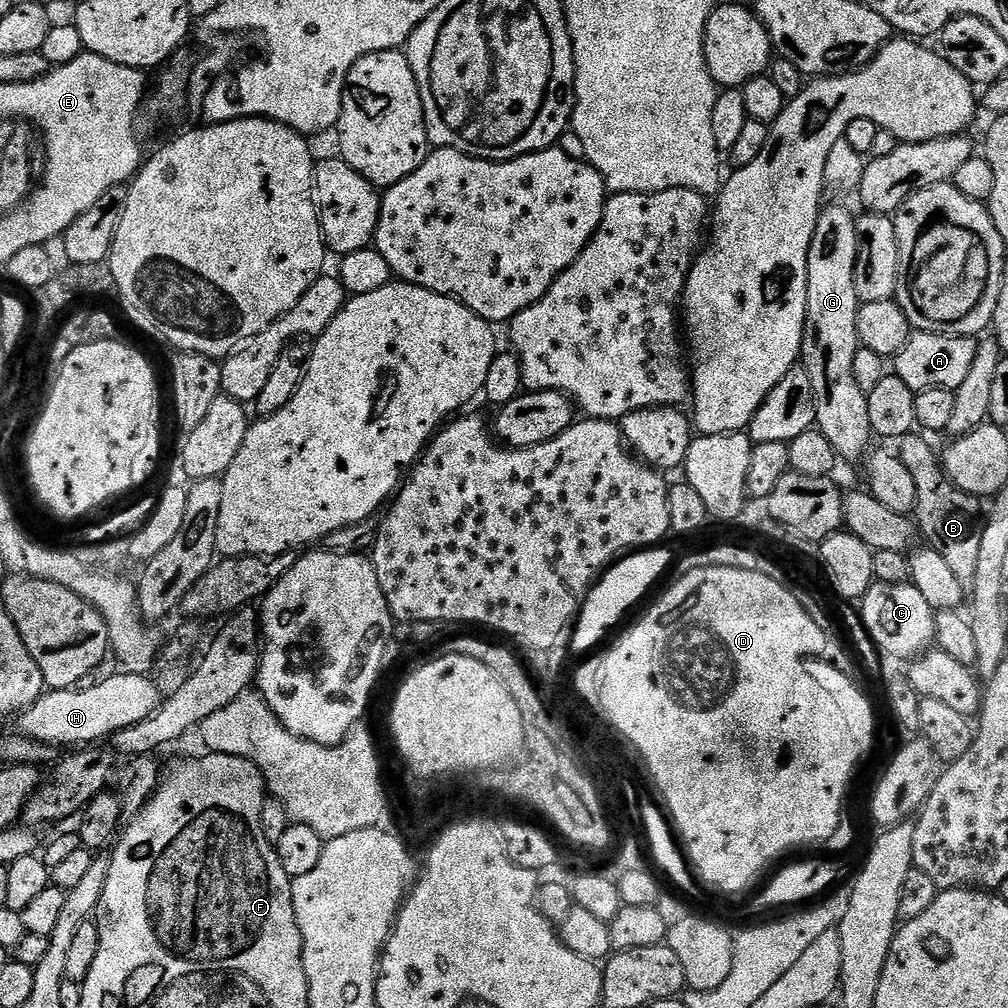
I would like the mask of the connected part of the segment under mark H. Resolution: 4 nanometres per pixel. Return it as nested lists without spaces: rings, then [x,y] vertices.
[[[123,670],[117,672],[117,676],[108,676],[97,684],[89,683],[87,687],[45,691],[25,712],[19,713],[19,731],[44,744],[92,746],[107,741],[118,730],[142,722],[142,718],[150,718],[162,702],[159,686],[148,680],[152,678],[147,675],[134,676]]]

